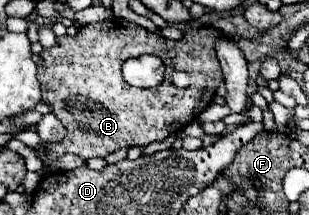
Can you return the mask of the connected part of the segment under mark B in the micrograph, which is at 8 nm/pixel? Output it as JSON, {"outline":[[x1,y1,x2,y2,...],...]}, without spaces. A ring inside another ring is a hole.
{"outline":[[124,18,86,24,76,36,56,38,52,48,44,48,40,52,42,62,38,64,38,82,42,86,42,102,52,108,68,134,62,142,46,144,48,152,40,156,46,164,68,152,84,160,104,158,118,148,162,142,170,132,184,126,186,120,192,122,196,114,212,102,212,90,200,86,180,90,170,82,170,76,176,70,184,70,190,78,214,78,216,92,216,86,224,82,220,62,214,52,216,38,218,36,212,28,186,26,184,38,174,42],[140,54,156,54,162,58,168,68,168,80,156,88,134,88,122,80,122,64]]}

